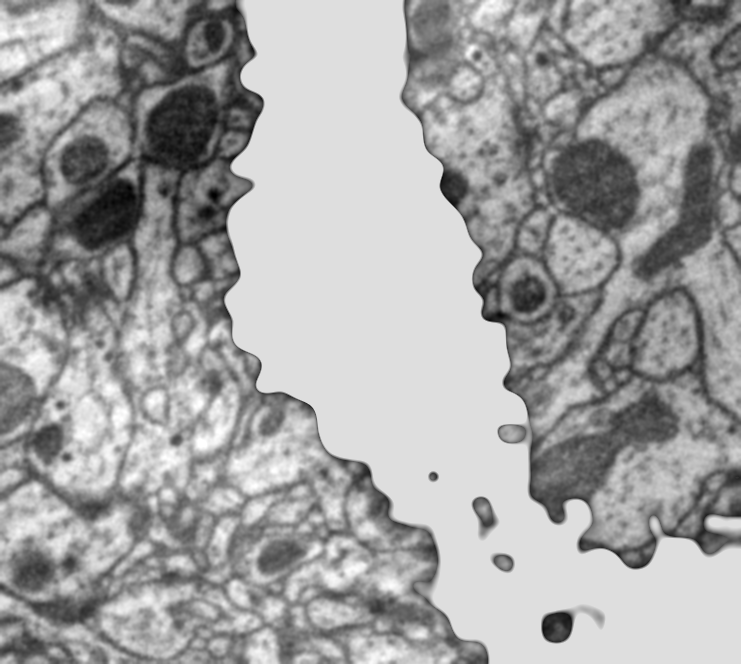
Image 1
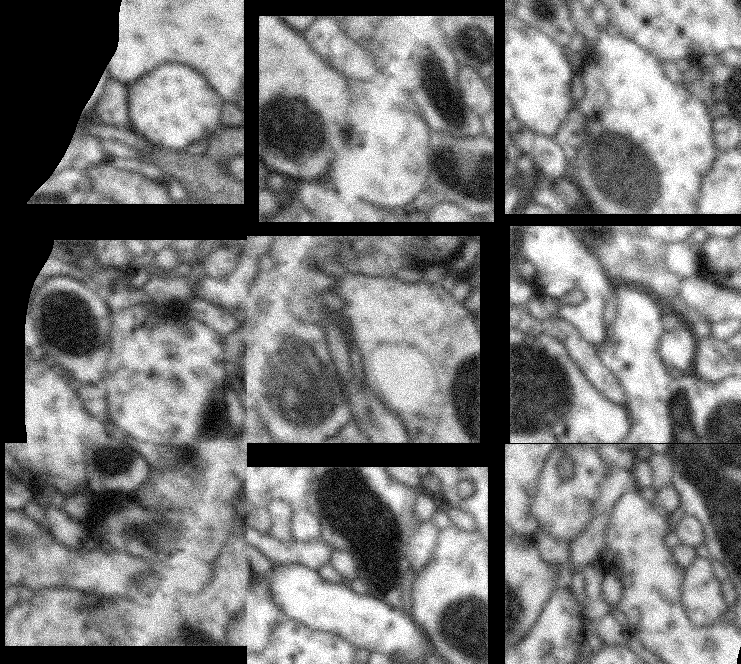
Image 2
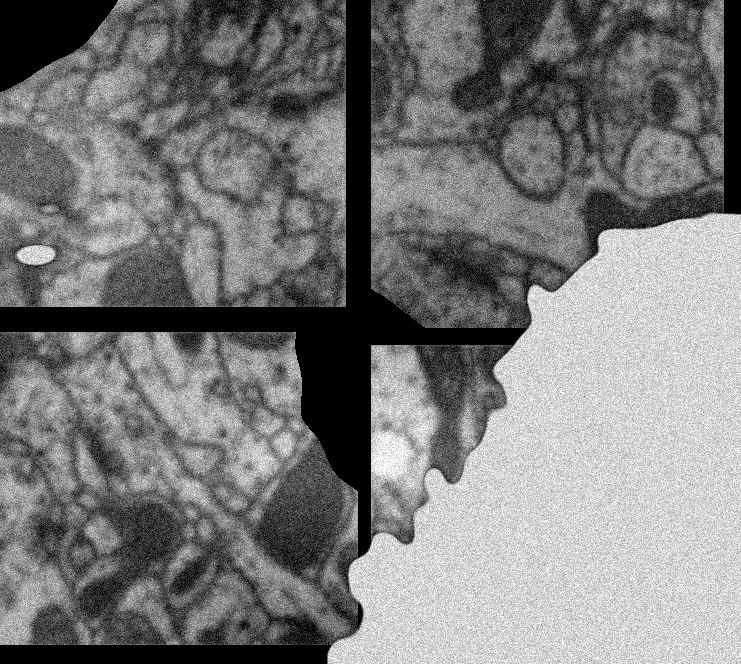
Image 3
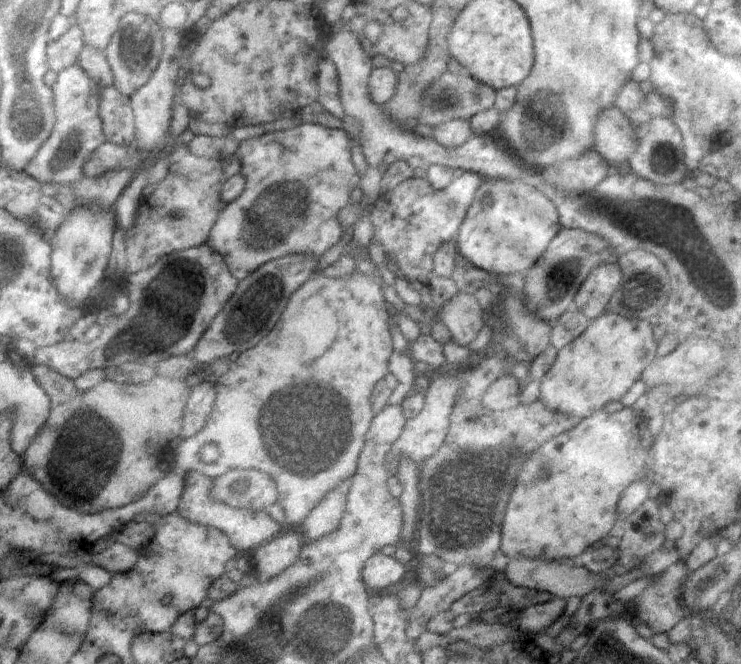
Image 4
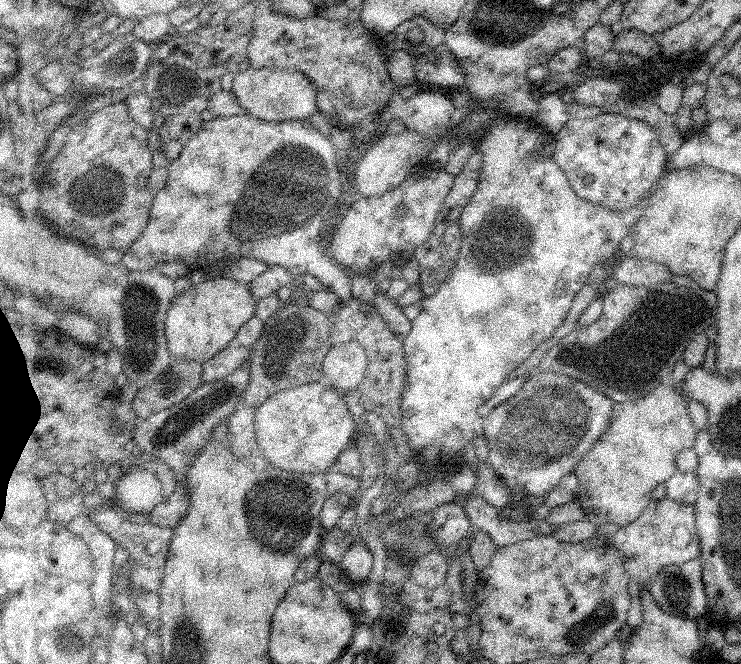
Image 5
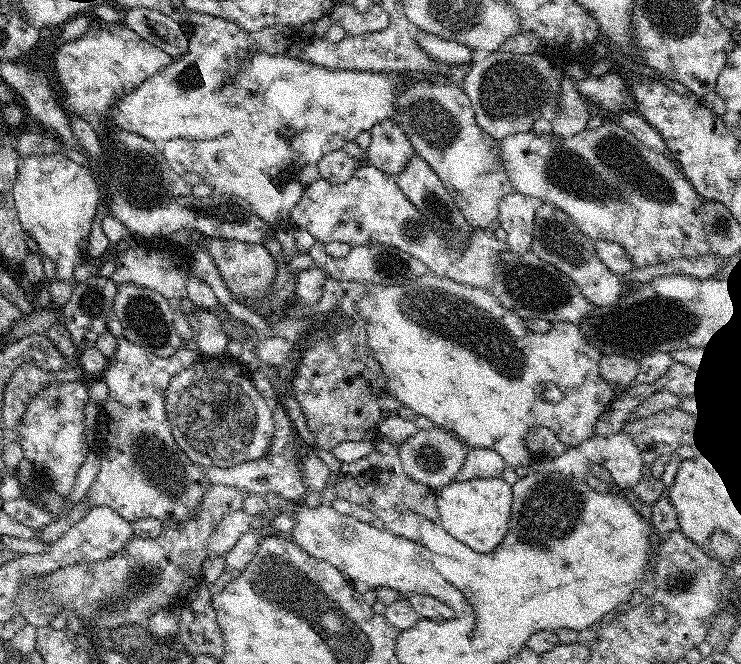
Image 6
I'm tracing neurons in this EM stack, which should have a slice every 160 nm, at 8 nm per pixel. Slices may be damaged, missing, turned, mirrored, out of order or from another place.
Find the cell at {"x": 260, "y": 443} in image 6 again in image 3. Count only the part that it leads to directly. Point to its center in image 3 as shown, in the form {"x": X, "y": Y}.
{"x": 231, "y": 161}

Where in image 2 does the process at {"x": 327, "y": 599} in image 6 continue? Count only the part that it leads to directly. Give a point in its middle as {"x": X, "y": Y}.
{"x": 650, "y": 146}

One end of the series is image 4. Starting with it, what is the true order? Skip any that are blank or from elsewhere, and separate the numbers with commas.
4, 2, 5, 3, 1, 6

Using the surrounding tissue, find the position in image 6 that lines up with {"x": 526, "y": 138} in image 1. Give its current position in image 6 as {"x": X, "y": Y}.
{"x": 578, "y": 434}

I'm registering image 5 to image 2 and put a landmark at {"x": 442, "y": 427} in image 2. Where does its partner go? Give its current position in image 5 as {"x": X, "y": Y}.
{"x": 546, "y": 279}

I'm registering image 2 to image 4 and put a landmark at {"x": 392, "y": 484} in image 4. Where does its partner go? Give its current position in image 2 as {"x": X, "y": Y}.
{"x": 610, "y": 325}

